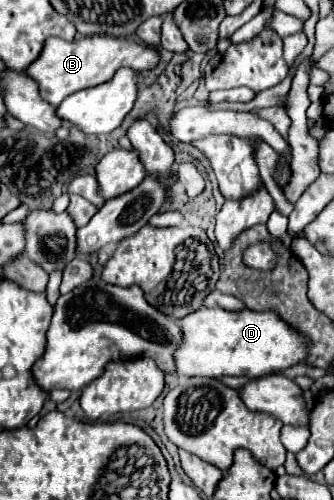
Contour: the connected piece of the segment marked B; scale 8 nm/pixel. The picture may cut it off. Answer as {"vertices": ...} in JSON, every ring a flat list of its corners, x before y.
{"vertices":[[104,34,84,36,72,42,64,42,60,38,48,38,40,58,26,68,26,74,40,84,40,96,56,108,66,96,78,90,108,82,114,76,114,72,122,66,128,66,134,72,154,70,160,58,162,56,158,48,140,44,132,38,116,38,116,36,104,36]]}

